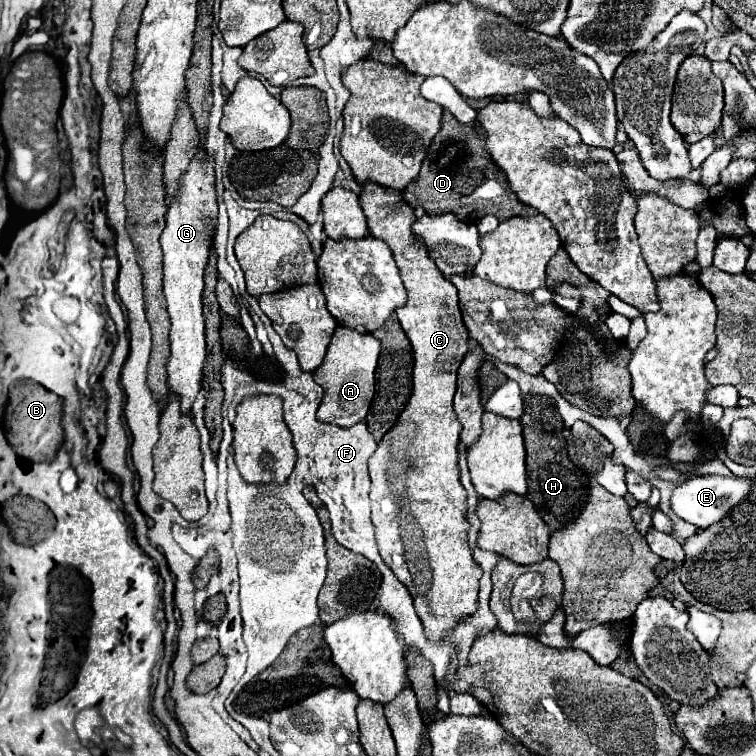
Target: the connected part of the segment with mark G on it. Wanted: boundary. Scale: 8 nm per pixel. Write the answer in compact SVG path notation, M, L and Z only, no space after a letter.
M198 152L188 166L188 172L180 178L180 192L168 206L166 228L160 236L164 252L164 296L170 316L170 356L168 356L168 388L182 402L184 414L190 412L202 388L202 364L206 360L204 342L204 316L202 316L202 290L204 268L208 264L208 250L214 242L218 204L214 192L212 160L206 152Z

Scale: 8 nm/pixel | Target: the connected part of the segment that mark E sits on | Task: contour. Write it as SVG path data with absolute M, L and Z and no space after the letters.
M692 476L690 480L686 480L674 488L674 492L670 496L670 508L678 518L694 524L698 530L704 530L710 524L714 524L716 520L722 520L736 504L746 500L750 496L750 488L752 488L752 476L748 476L748 478Z

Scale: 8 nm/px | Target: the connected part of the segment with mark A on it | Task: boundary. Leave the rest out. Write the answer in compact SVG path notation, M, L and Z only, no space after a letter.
M338 326L334 330L326 356L322 364L314 370L314 382L324 388L324 396L316 412L318 414L316 418L320 422L330 422L348 428L366 418L374 396L374 384L376 384L374 370L378 364L378 354L380 354L380 342L374 336L360 334L344 326Z

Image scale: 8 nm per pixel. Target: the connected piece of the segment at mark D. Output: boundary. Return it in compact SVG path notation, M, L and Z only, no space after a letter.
M444 112L442 114L442 128L434 136L434 140L428 148L420 176L412 184L408 184L408 188L402 190L402 196L406 198L406 202L410 206L414 206L414 204L422 206L428 214L452 212L452 214L456 214L458 218L464 218L464 220L484 216L484 214L492 214L498 220L506 220L506 218L512 218L512 216L524 216L524 218L534 216L536 210L532 210L526 204L520 204L520 200L512 192L506 192L500 198L470 200L470 204L464 204L464 196L472 194L494 172L492 170L494 162L484 148L484 138L486 138L486 134L484 134L484 130L478 122L462 124L450 112Z

